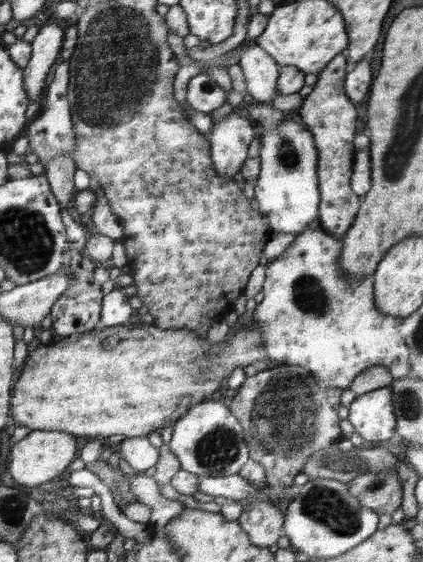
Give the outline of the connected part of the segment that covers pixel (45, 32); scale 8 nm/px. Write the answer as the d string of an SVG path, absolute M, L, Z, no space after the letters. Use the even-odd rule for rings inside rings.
M42 23L31 43L31 56L23 71L26 92L34 102L42 96L46 77L64 45L66 30L58 23Z

